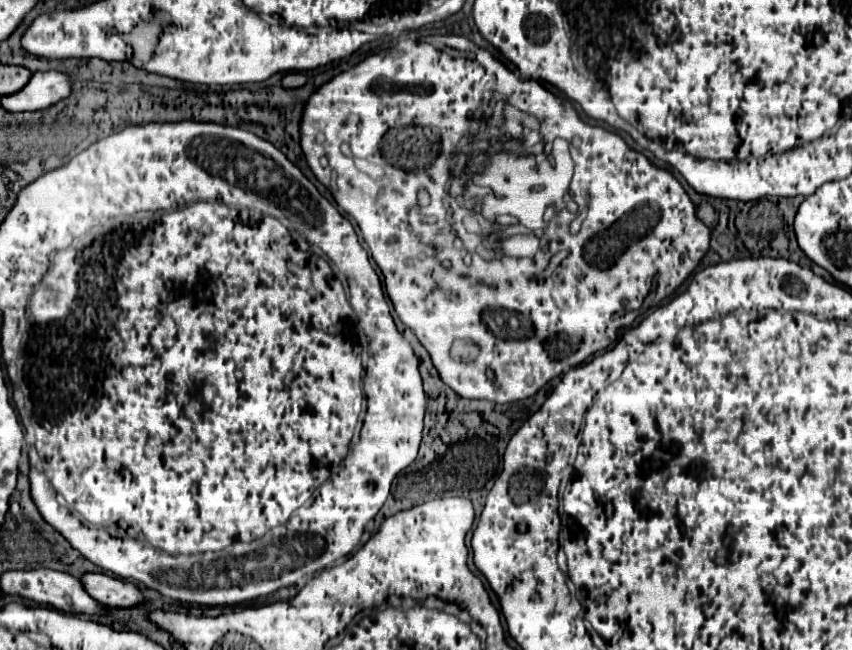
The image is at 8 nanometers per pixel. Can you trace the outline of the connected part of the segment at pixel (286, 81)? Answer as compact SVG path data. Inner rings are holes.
M288 73L284 79L282 79L282 85L284 87L288 87L288 89L296 89L296 87L302 87L302 85L306 85L306 75L302 75L302 73Z

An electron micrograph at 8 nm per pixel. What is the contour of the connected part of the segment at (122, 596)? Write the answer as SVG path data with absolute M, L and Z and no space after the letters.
M88 573L82 577L82 583L86 585L86 591L102 601L108 607L116 609L128 609L128 607L138 607L144 605L148 599L140 593L136 585L130 581L122 581L104 573Z

